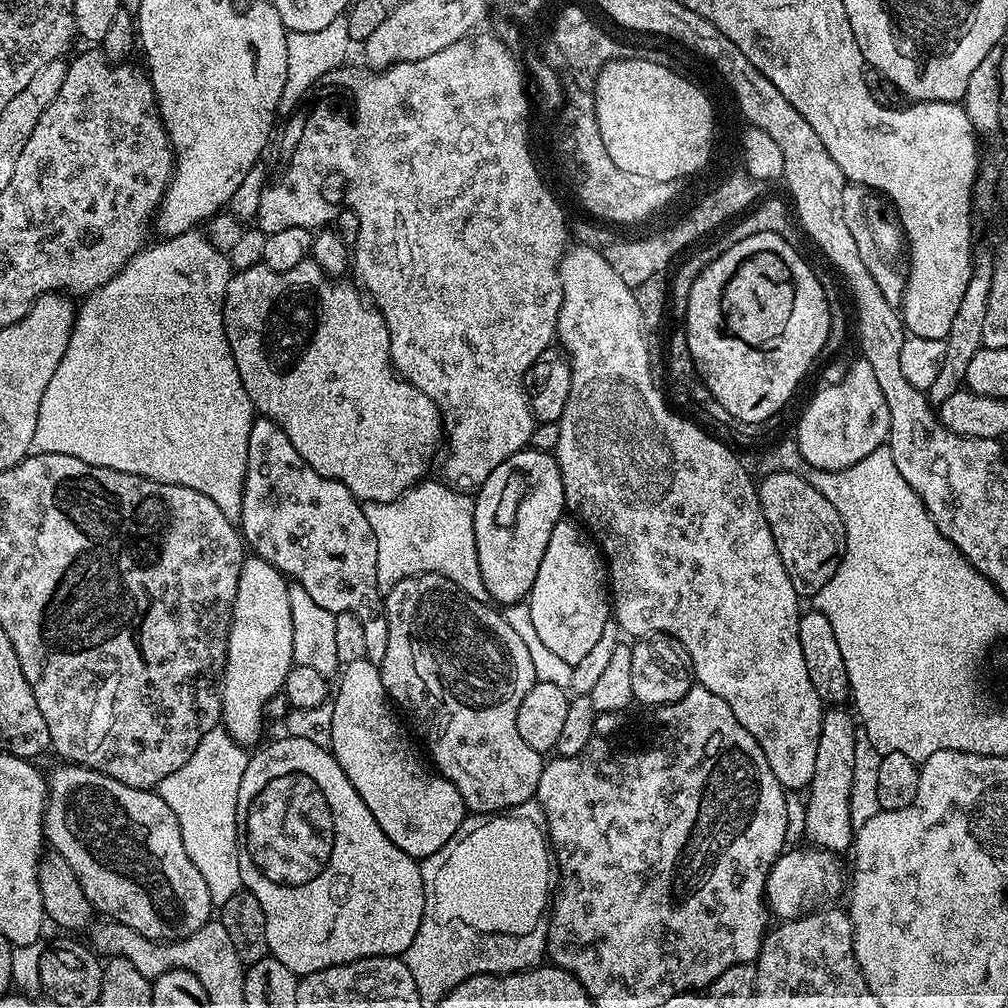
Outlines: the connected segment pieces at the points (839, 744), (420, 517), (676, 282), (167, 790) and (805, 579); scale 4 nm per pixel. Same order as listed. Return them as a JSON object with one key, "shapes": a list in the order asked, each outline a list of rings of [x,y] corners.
{"shapes":[[[[832,706],[825,711],[822,718],[822,734],[818,734],[818,755],[814,762],[814,778],[808,783],[806,789],[808,805],[804,808],[804,832],[808,835],[807,843],[825,852],[843,854],[847,848],[849,851],[854,844],[850,802],[854,786],[854,746],[856,745],[857,731],[858,721],[847,707]]],[[[432,479],[421,480],[390,502],[364,504],[366,522],[370,522],[374,542],[378,542],[376,586],[387,590],[421,572],[433,572],[450,578],[470,598],[487,601],[489,594],[486,582],[482,582],[482,570],[478,570],[478,546],[474,542],[473,497]]],[[[761,199],[747,214],[741,215],[735,222],[729,223],[723,230],[717,231],[715,234],[709,235],[706,244],[710,247],[704,248],[701,252],[692,252],[686,260],[688,264],[684,266],[680,276],[671,273],[670,284],[672,285],[672,320],[676,325],[672,328],[672,333],[667,333],[666,348],[668,344],[668,376],[676,384],[691,385],[697,379],[696,363],[690,354],[690,346],[686,342],[686,330],[684,329],[684,319],[686,318],[686,306],[690,298],[690,286],[698,278],[698,274],[702,274],[702,270],[711,260],[718,254],[717,250],[723,250],[734,246],[734,242],[742,242],[742,238],[750,238],[750,234],[762,234],[769,232],[770,234],[778,234],[783,240],[792,240],[792,224],[794,228],[794,220],[790,215],[790,208],[787,203],[784,204],[780,200],[764,200]]],[[[223,726],[211,728],[198,742],[198,750],[190,754],[186,766],[174,770],[170,778],[162,778],[158,791],[162,802],[174,810],[178,830],[182,830],[182,846],[190,854],[190,862],[198,866],[198,874],[206,881],[213,905],[234,898],[244,888],[242,870],[238,870],[236,853],[236,807],[242,774],[246,774],[249,753]]],[[[772,470],[769,476],[759,481],[760,509],[770,526],[770,534],[774,534],[774,546],[778,546],[778,554],[782,558],[782,566],[786,566],[786,574],[790,574],[790,583],[794,585],[797,596],[801,598],[815,597],[830,578],[834,578],[834,570],[844,557],[846,550],[846,530],[844,519],[838,514],[838,510],[809,482],[807,475],[799,471],[785,472]]]]}

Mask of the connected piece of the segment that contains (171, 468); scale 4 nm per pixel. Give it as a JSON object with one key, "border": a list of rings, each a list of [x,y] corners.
{"border":[[[200,230],[183,232],[159,242],[161,244],[152,242],[141,248],[137,256],[119,274],[110,278],[110,282],[83,297],[84,305],[79,305],[70,342],[66,346],[66,354],[62,354],[62,362],[58,362],[54,378],[50,378],[46,394],[42,394],[42,406],[38,406],[38,426],[34,430],[32,452],[70,454],[70,458],[82,458],[82,462],[90,462],[90,466],[113,468],[126,474],[138,474],[158,482],[198,490],[198,494],[206,494],[206,498],[210,498],[210,502],[214,502],[214,506],[218,506],[218,510],[222,510],[222,514],[226,514],[228,520],[236,522],[239,521],[242,510],[246,446],[250,442],[254,409],[250,402],[250,394],[246,394],[246,386],[242,386],[242,378],[238,374],[238,366],[234,362],[234,354],[230,350],[224,329],[224,295],[230,279],[230,260],[225,253],[218,251],[207,235]]]}

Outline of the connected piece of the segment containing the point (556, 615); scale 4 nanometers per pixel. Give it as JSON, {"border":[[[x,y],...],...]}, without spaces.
{"border":[[[562,518],[555,524],[528,595],[531,617],[541,641],[570,665],[586,658],[612,614],[603,553],[591,535],[579,523],[574,523],[571,519]]]}

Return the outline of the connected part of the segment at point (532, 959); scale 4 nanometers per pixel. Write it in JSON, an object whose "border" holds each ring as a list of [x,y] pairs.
{"border":[[[496,814],[477,828],[474,828],[475,817],[465,817],[464,825],[450,841],[434,854],[421,859],[425,897],[422,924],[402,959],[410,974],[414,974],[414,986],[418,986],[418,994],[426,1006],[439,1005],[446,993],[472,976],[535,968],[541,963],[540,955],[543,957],[547,951],[547,923],[544,919],[550,904],[550,846],[539,823],[536,825],[516,815],[520,814]]]}

